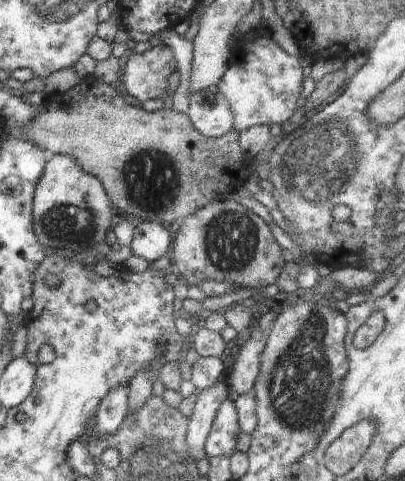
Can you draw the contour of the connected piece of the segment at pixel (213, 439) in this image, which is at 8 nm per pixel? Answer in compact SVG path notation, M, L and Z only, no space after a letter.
M226 399L218 408L205 442L205 456L222 458L235 452L241 433L235 402Z

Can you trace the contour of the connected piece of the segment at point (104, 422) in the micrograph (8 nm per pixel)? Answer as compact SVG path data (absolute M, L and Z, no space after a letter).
M127 385L118 386L116 390L110 390L108 396L100 402L95 416L96 430L100 436L114 434L122 426L129 412L128 393Z

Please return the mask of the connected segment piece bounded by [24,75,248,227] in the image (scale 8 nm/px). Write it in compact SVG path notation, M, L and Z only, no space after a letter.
M94 75L81 79L80 84L76 84L70 90L63 93L52 93L46 96L46 101L37 106L38 114L34 120L24 128L24 138L36 144L38 148L43 148L53 155L68 155L76 160L76 164L92 176L97 176L103 184L106 194L110 197L114 209L118 214L125 215L136 221L148 221L162 223L167 227L172 227L174 221L181 221L185 216L194 214L198 209L206 206L209 202L216 199L228 197L238 186L243 186L248 178L247 154L242 150L239 143L239 132L232 131L224 134L220 138L204 136L200 134L188 118L187 113L181 113L174 109L158 109L157 111L146 111L143 108L132 106L121 101L120 93L113 84L104 83L100 78Z

